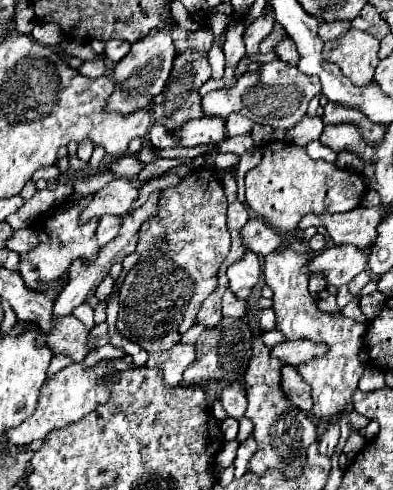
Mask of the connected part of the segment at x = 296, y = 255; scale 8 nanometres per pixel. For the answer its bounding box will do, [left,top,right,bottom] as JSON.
[264,237,366,423]

